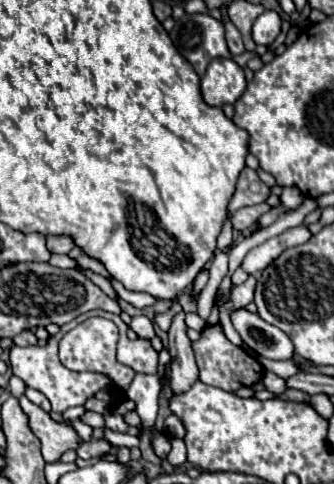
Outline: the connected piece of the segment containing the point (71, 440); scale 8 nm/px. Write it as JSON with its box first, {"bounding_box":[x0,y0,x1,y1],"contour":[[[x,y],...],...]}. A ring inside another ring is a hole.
{"bounding_box":[19,397,81,463],"contour":[[[21,397],[19,403],[29,419],[31,431],[39,437],[43,445],[43,459],[47,463],[57,463],[67,449],[77,449],[81,445],[81,439],[71,427],[67,427],[65,423],[53,421],[49,413],[33,405],[27,397]]]}

